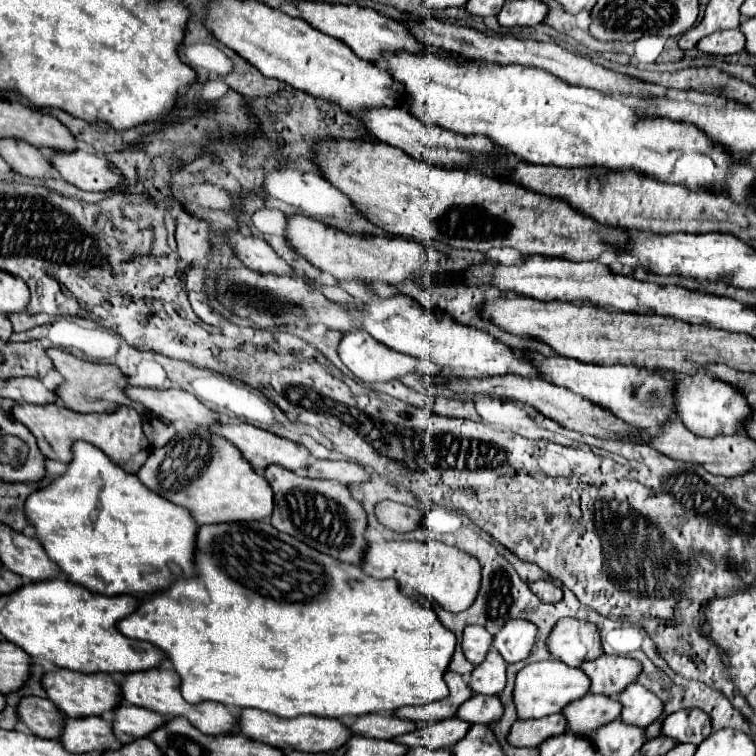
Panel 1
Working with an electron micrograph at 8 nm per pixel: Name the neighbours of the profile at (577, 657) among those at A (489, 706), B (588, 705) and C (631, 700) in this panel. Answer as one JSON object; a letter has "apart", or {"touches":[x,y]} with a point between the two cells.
{"A":"apart","B":"apart","C":"apart"}

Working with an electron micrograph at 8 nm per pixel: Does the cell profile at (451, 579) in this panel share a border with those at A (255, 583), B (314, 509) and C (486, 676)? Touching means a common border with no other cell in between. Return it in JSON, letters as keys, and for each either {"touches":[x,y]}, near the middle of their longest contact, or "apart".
{"A":{"touches":[384,579]},"B":{"touches":[364,555]},"C":"apart"}

